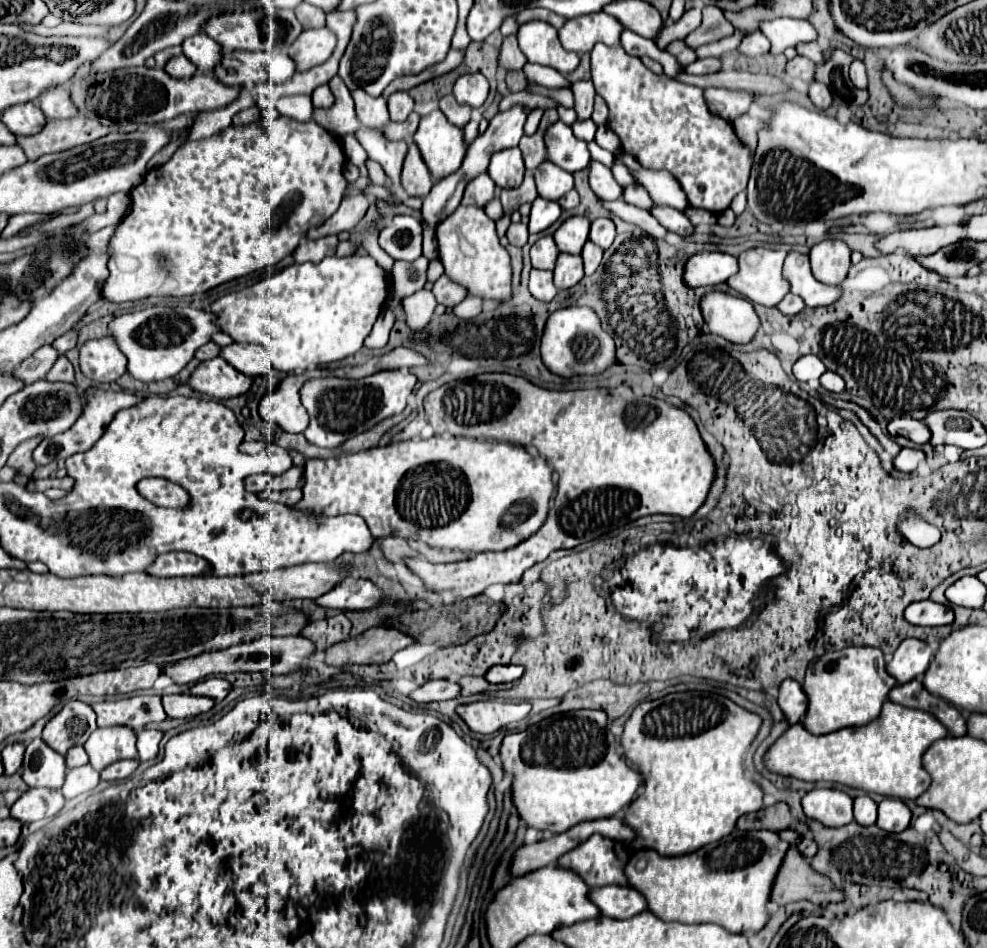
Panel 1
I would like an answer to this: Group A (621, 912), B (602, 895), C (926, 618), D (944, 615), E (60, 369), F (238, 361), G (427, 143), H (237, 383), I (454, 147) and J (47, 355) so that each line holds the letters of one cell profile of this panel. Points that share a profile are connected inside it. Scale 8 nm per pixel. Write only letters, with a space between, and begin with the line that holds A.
A B
C D
E
F
G I
H
J

